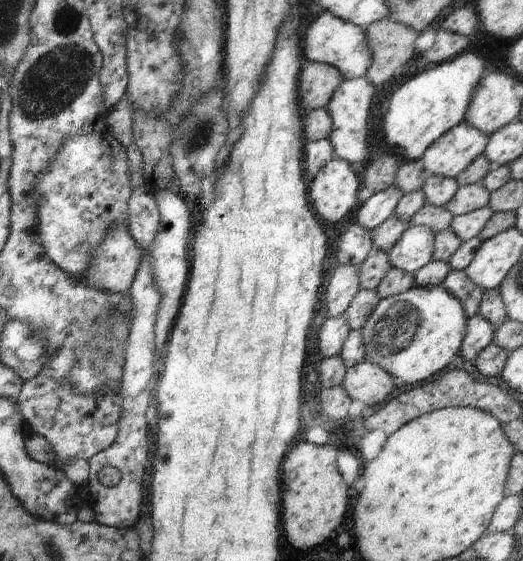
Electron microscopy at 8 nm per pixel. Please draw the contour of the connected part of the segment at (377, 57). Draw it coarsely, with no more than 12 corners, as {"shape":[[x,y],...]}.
{"shape":[[383,19],[367,26],[371,66],[385,84],[417,52],[418,32]]}

